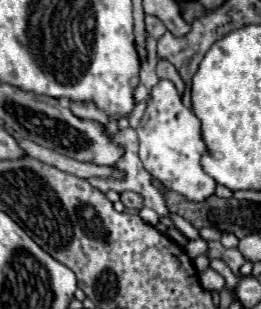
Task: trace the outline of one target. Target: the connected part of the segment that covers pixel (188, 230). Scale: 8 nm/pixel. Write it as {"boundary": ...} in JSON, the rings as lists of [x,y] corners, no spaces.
{"boundary":[[[172,215],[170,219],[172,219],[172,223],[174,223],[188,239],[196,239],[196,237],[198,237],[198,231],[196,231],[186,219],[182,219],[182,217],[178,217],[178,215]]]}

